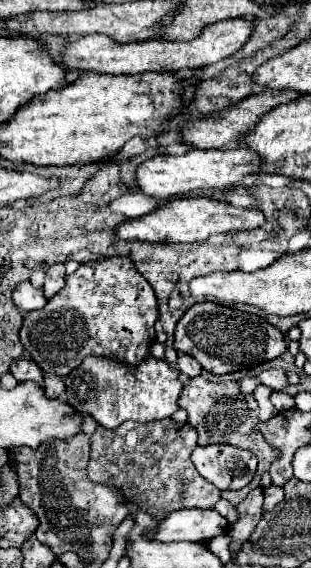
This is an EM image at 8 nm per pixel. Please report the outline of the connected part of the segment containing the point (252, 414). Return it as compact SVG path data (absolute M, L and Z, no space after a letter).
M203 377L191 379L179 397L179 407L187 411L189 425L193 425L199 433L199 445L213 445L213 443L227 443L241 449L251 449L265 471L269 471L271 463L281 457L281 451L273 449L263 437L255 431L255 425L259 423L259 405L253 395L241 395L239 385L235 381L225 383L213 383Z

